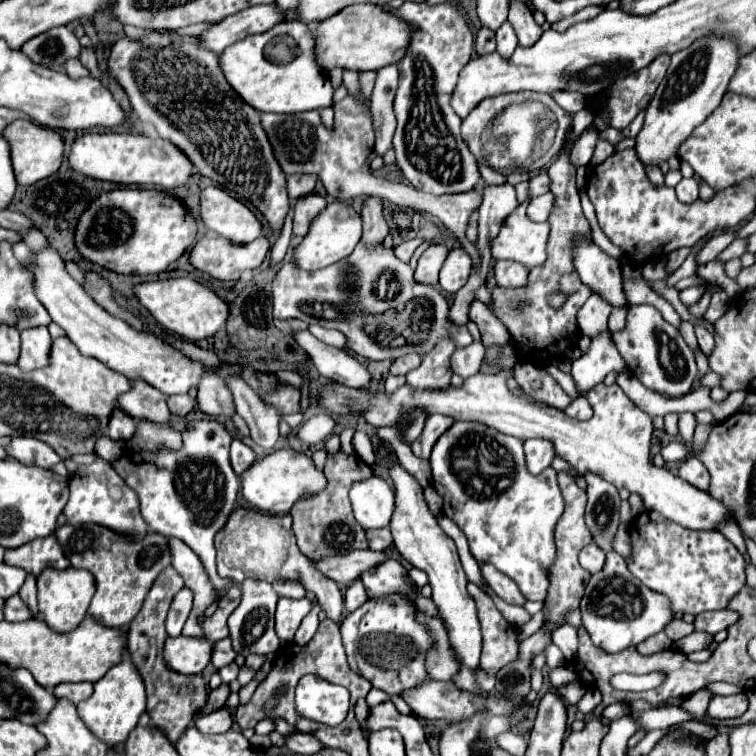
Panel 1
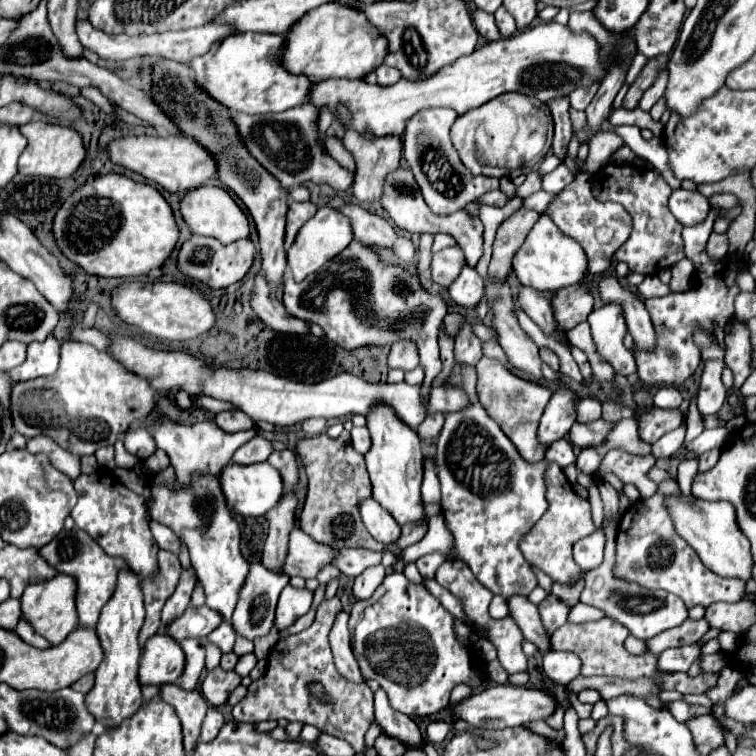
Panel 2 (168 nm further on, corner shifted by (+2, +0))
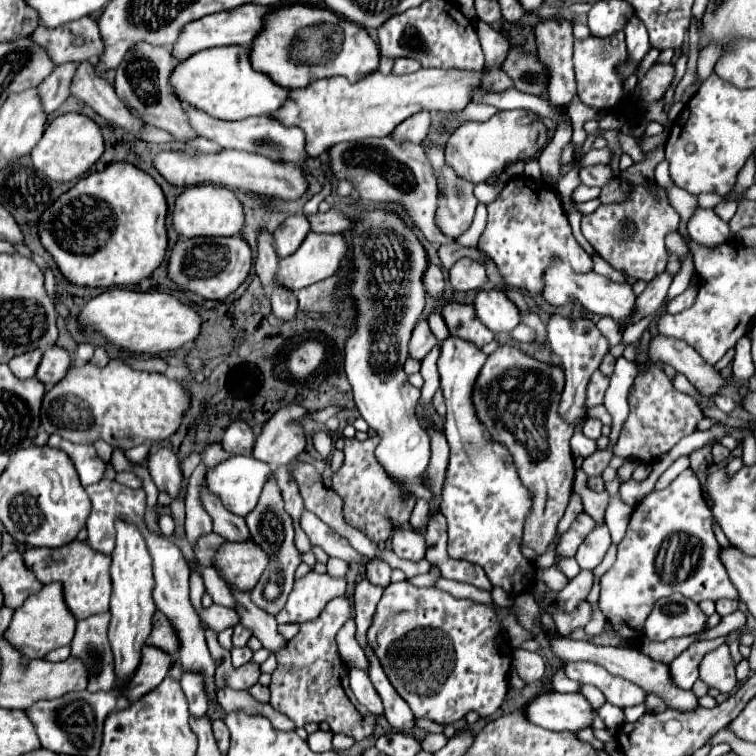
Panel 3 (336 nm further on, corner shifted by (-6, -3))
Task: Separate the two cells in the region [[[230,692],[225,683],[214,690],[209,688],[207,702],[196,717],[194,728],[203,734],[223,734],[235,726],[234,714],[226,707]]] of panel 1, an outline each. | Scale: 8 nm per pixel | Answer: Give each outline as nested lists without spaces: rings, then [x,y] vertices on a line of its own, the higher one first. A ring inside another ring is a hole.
[[[225,683],[221,684],[219,688],[215,688],[214,690],[209,688],[207,702],[205,703],[204,709],[200,711],[198,717],[217,711],[218,708],[226,707],[226,702],[230,692],[229,685]]]
[[[227,707],[218,708],[217,711],[197,716],[193,726],[203,734],[223,734],[235,726],[235,718]]]

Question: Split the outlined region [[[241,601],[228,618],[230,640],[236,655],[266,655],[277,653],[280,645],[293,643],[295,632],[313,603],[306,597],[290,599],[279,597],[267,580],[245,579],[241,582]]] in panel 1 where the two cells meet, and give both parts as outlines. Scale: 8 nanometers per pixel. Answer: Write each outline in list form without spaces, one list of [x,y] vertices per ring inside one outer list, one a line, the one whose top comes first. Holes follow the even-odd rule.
[[[245,579],[241,582],[241,601],[228,618],[230,640],[236,655],[266,655],[277,653],[280,639],[275,631],[275,611],[279,596],[274,591],[272,583],[267,580]]]
[[[279,597],[275,611],[275,631],[280,645],[293,643],[295,632],[303,618],[311,611],[313,603],[306,597],[290,599]]]

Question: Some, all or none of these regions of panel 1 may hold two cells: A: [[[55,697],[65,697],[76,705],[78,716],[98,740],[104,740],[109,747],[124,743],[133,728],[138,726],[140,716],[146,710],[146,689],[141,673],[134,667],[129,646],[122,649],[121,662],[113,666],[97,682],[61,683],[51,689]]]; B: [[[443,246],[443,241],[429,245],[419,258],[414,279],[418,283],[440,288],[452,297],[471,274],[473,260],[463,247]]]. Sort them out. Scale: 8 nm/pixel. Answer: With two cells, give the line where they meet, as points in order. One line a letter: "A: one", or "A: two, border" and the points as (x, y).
A: two, border (94, 683), (90, 696), (75, 704)
B: two, border (451, 247), (439, 270), (437, 283), (439, 287)

